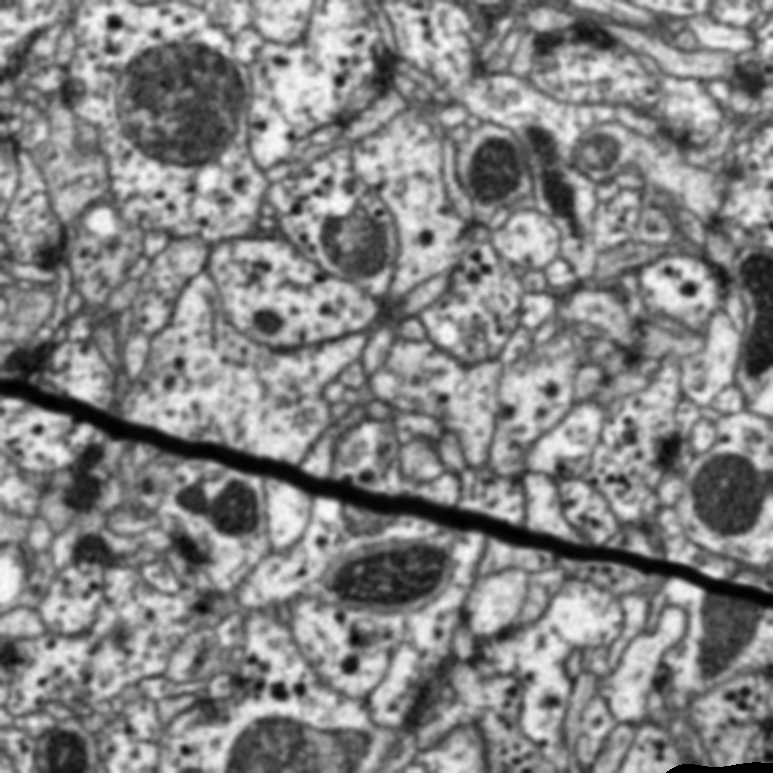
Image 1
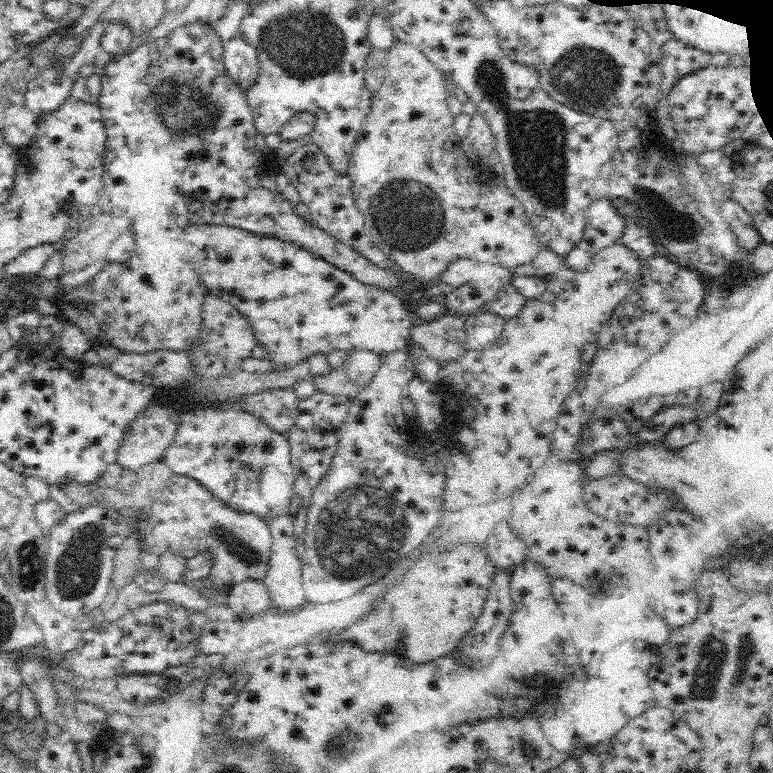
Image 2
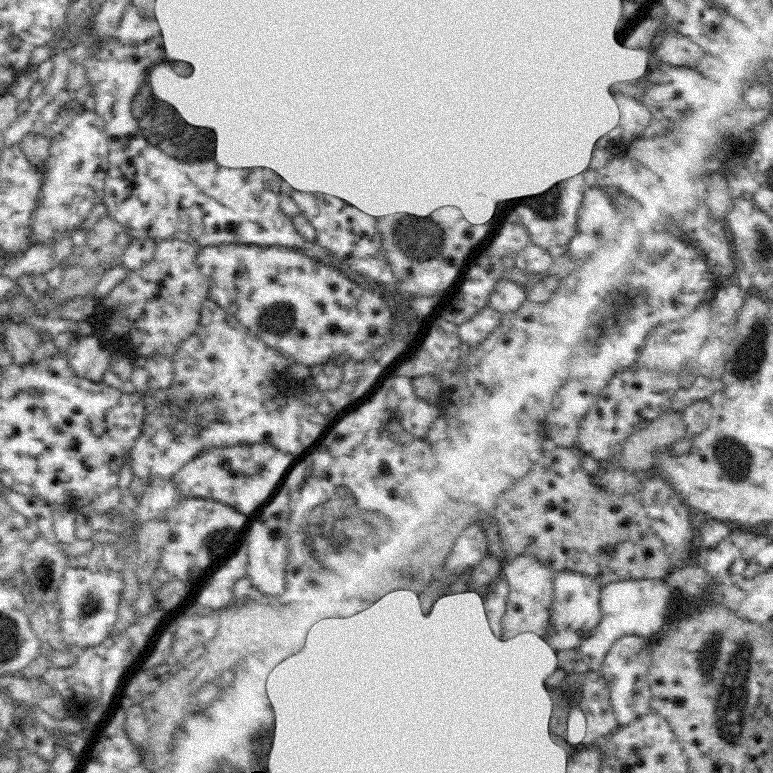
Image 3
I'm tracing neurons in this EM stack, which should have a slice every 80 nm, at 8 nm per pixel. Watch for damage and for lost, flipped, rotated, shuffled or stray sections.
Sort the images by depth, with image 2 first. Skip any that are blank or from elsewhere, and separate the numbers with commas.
2, 3, 1

